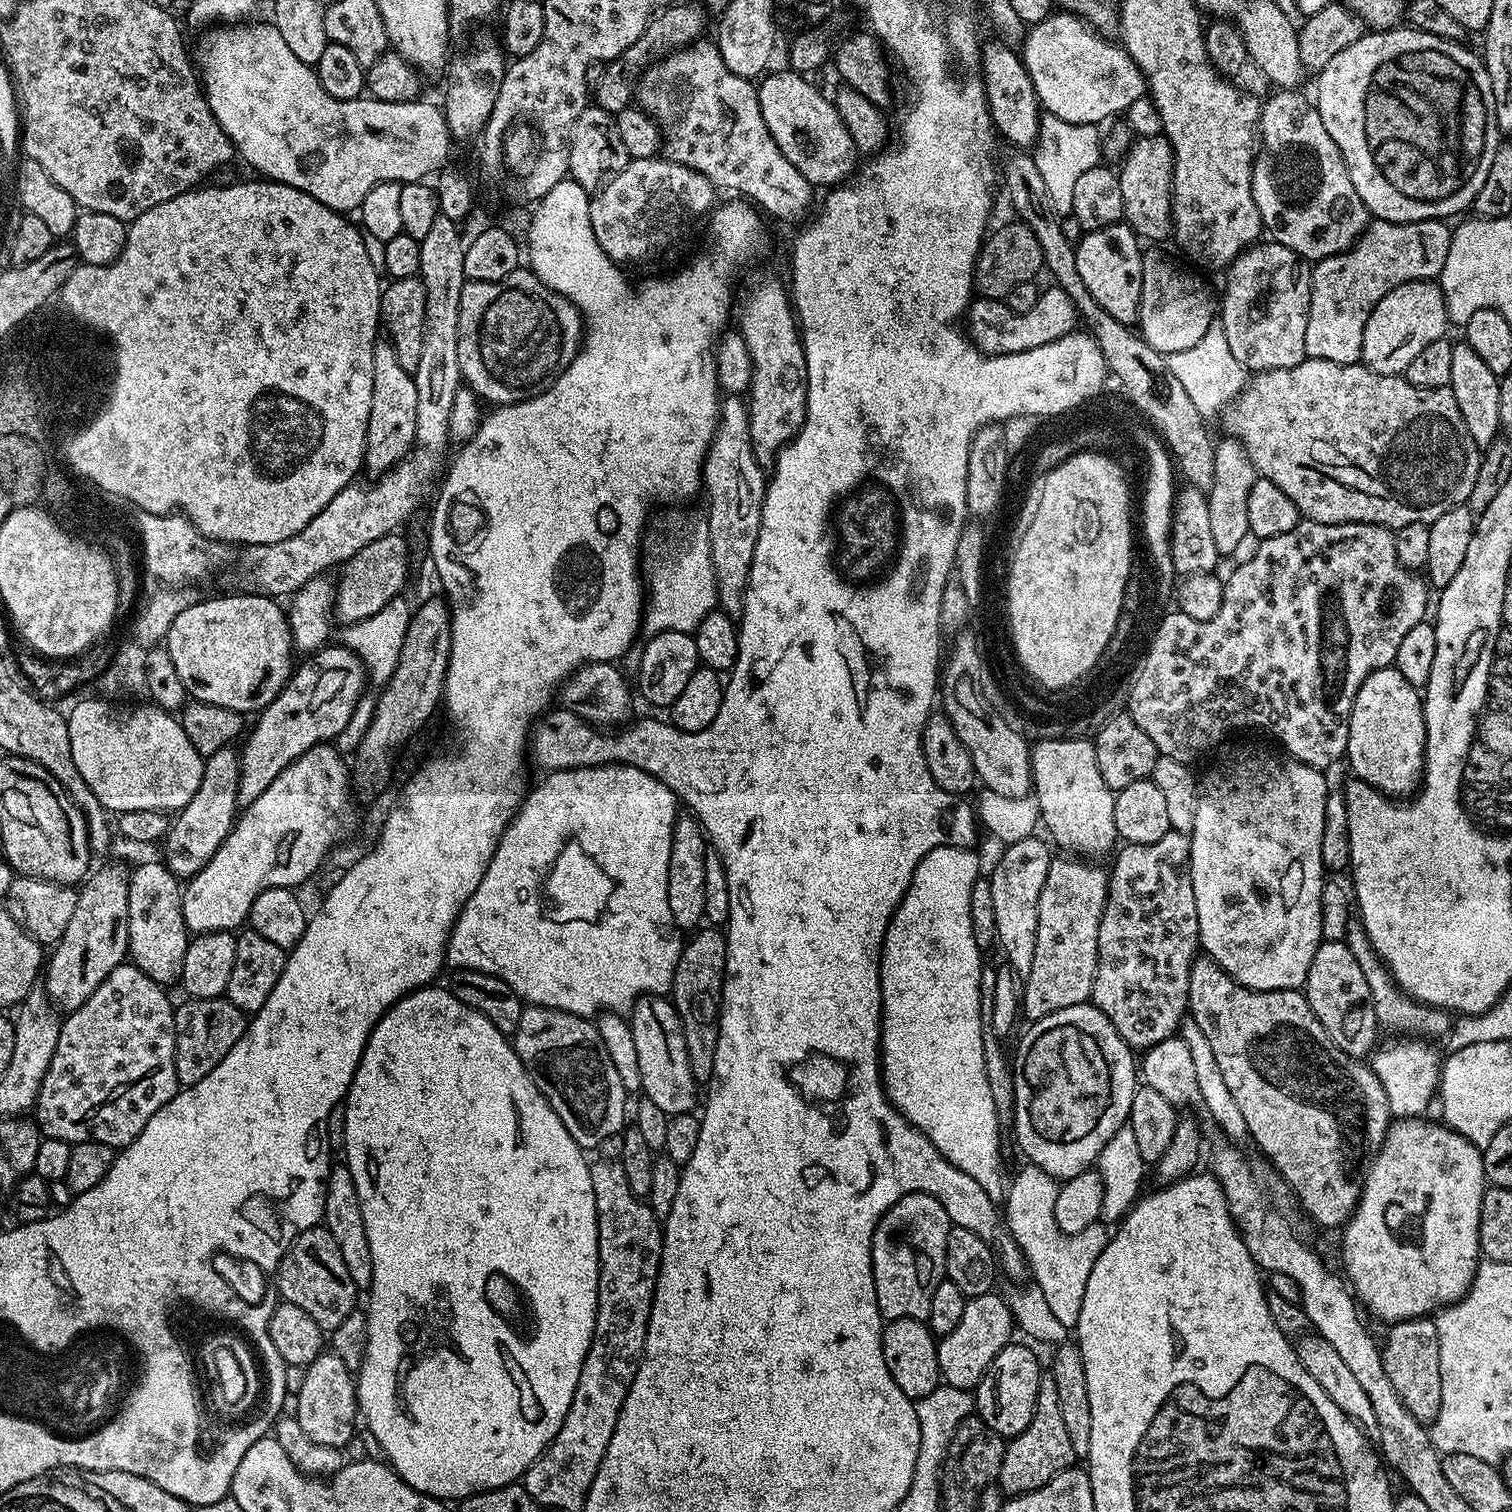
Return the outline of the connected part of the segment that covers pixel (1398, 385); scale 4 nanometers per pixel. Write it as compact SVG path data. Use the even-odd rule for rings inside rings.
M1306 358L1298 366L1255 373L1245 383L1244 389L1228 400L1222 414L1224 417L1220 424L1224 427L1223 435L1235 440L1244 449L1257 473L1263 479L1274 482L1274 486L1278 486L1278 490L1282 490L1282 494L1286 494L1286 498L1294 502L1305 520L1313 520L1319 524L1381 524L1384 528L1393 530L1410 523L1431 525L1432 521L1446 514L1446 510L1463 505L1474 489L1475 475L1471 471L1468 473L1470 444L1464 431L1462 410L1458 410L1458 402L1451 387L1419 388L1404 379L1403 375L1383 376L1363 362L1339 364L1329 360Z

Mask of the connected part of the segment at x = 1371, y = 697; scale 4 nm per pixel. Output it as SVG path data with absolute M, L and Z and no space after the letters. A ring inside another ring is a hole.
M1394 666L1374 670L1356 691L1348 715L1348 751L1346 761L1352 767L1351 775L1365 780L1381 794L1408 792L1419 785L1426 768L1426 737L1424 735L1424 705L1421 693Z

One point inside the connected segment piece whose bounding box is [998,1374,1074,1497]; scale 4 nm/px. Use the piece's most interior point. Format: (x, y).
(1043, 1450)

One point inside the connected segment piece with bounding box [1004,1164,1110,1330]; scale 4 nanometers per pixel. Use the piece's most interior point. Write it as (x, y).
(1059, 1262)

